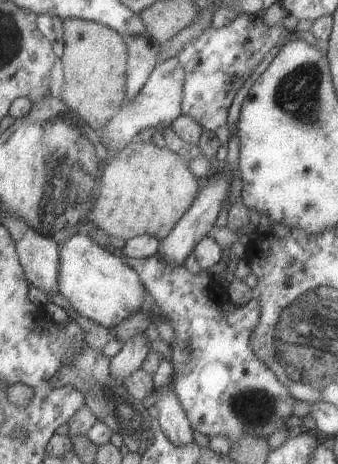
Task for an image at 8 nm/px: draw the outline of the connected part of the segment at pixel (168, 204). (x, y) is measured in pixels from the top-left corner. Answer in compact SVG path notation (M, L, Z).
M135 139L109 155L100 176L90 220L104 234L125 241L143 234L166 238L190 208L200 185L179 154L165 146L158 148L150 141Z

